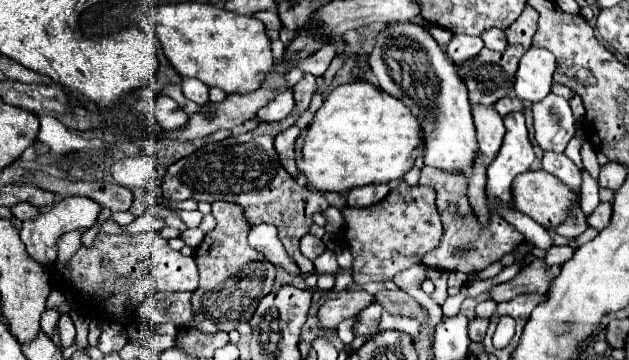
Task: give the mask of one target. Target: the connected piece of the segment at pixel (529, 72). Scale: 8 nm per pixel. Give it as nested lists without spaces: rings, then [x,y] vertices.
[[[530,47],[518,65],[516,73],[516,95],[522,101],[536,103],[542,101],[552,87],[552,73],[556,69],[554,55],[548,49]]]

